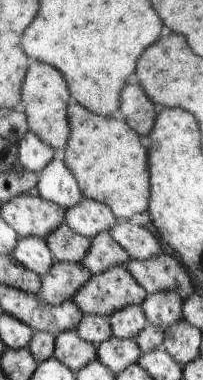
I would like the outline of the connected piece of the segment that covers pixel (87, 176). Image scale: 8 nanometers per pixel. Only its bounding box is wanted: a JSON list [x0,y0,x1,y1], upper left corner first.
[60,101,150,220]

